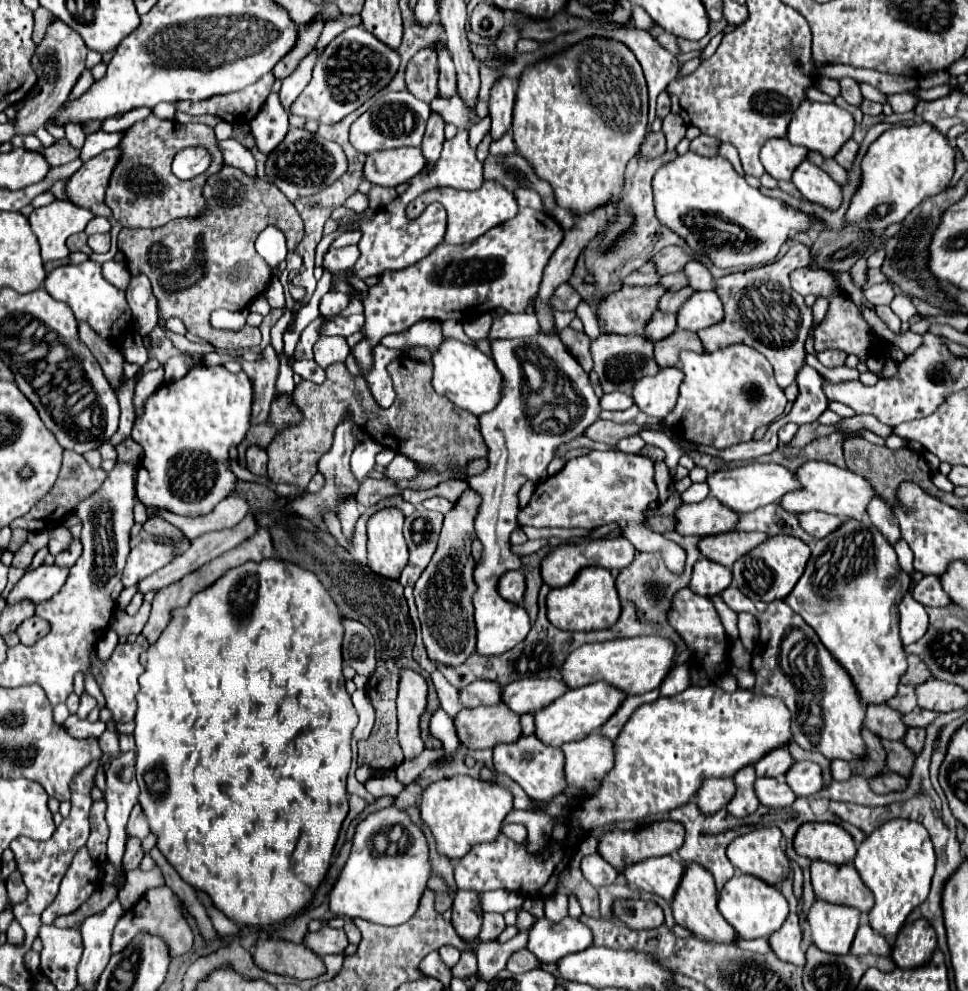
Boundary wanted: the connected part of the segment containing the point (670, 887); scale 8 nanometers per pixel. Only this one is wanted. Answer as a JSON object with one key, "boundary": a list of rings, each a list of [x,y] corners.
{"boundary":[[[665,855],[629,865],[621,875],[627,879],[631,887],[643,889],[647,893],[663,897],[665,901],[671,901],[683,879],[683,873],[685,863],[673,859],[671,855]]]}

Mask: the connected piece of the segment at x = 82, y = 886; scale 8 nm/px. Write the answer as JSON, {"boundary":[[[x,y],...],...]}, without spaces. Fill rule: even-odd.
{"boundary":[[[83,847],[73,859],[71,867],[67,869],[55,901],[43,911],[43,917],[41,917],[43,925],[53,923],[53,919],[59,915],[73,913],[85,899],[89,899],[99,879],[99,867],[95,869],[93,867],[95,867],[95,861],[89,857],[87,849]]]}

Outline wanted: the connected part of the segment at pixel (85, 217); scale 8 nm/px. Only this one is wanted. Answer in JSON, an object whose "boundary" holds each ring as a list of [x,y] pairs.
{"boundary":[[[53,201],[47,207],[35,209],[29,215],[29,223],[41,245],[41,259],[55,261],[67,257],[67,237],[81,233],[89,219],[93,219],[93,213],[77,209],[75,205],[69,205],[69,201]]]}

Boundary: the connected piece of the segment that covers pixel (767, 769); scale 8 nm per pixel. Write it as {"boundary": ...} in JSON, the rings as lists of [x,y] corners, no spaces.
{"boundary":[[[773,749],[773,753],[767,753],[765,757],[761,757],[761,761],[757,761],[755,771],[757,777],[779,777],[785,775],[785,771],[793,765],[793,759],[789,755],[787,749]]]}

